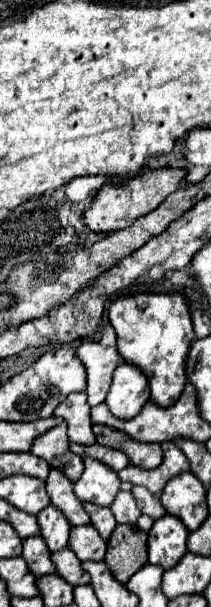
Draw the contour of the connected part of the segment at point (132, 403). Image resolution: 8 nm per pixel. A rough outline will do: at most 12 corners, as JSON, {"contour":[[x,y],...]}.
{"contour":[[129,363],[115,369],[107,407],[133,419],[149,401],[147,377]]}

